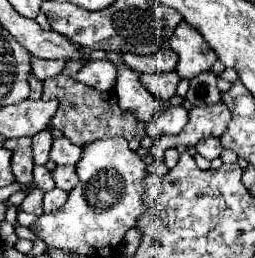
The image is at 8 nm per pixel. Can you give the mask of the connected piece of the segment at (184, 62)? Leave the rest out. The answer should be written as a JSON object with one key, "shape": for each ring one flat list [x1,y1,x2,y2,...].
{"shape":[[180,23,170,37,170,49,180,57,176,73,180,75,180,79,186,81,194,79,204,71,210,71,216,61,216,53,206,45,200,33,186,23]]}

